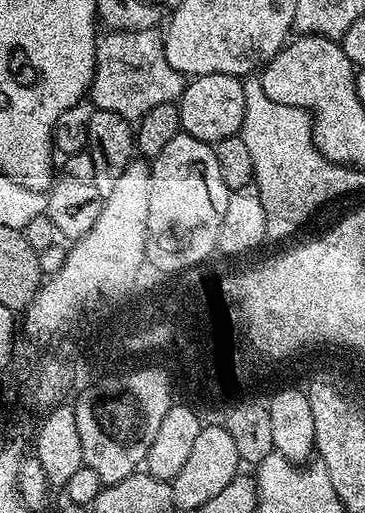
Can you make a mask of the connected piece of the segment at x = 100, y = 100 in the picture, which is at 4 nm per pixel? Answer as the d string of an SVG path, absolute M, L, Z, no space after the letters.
M155 29L146 31L111 31L107 36L98 40L95 48L95 79L91 82L89 99L95 102L94 106L101 111L117 113L121 117L132 121L143 118L149 109L157 105L165 105L178 100L183 94L185 76L173 69L163 52L163 35Z

